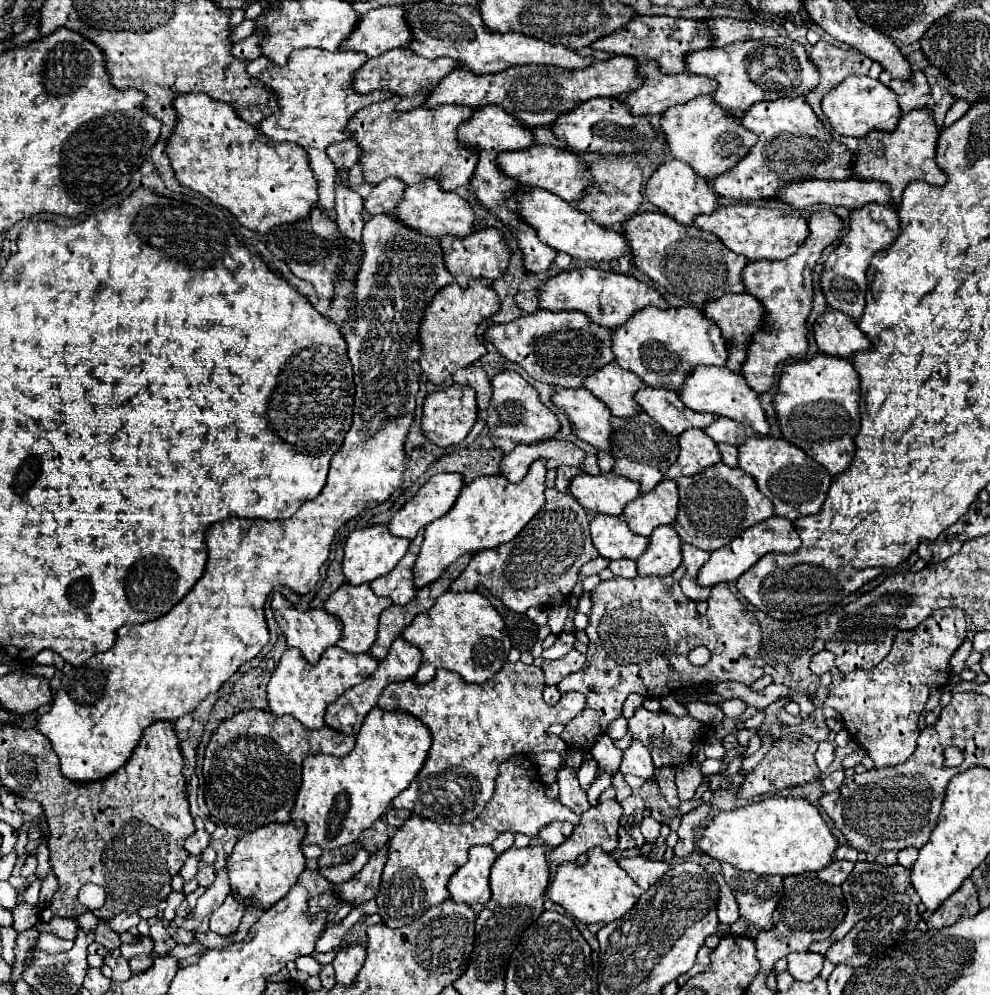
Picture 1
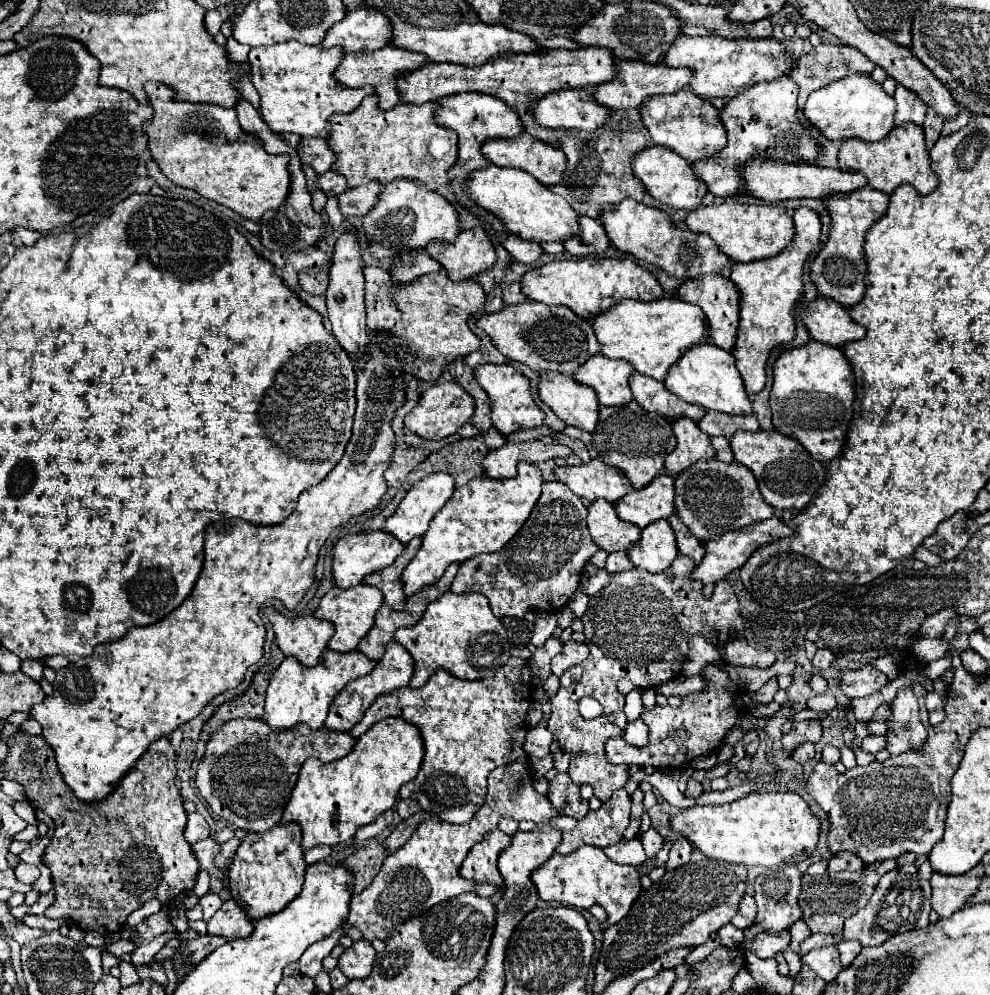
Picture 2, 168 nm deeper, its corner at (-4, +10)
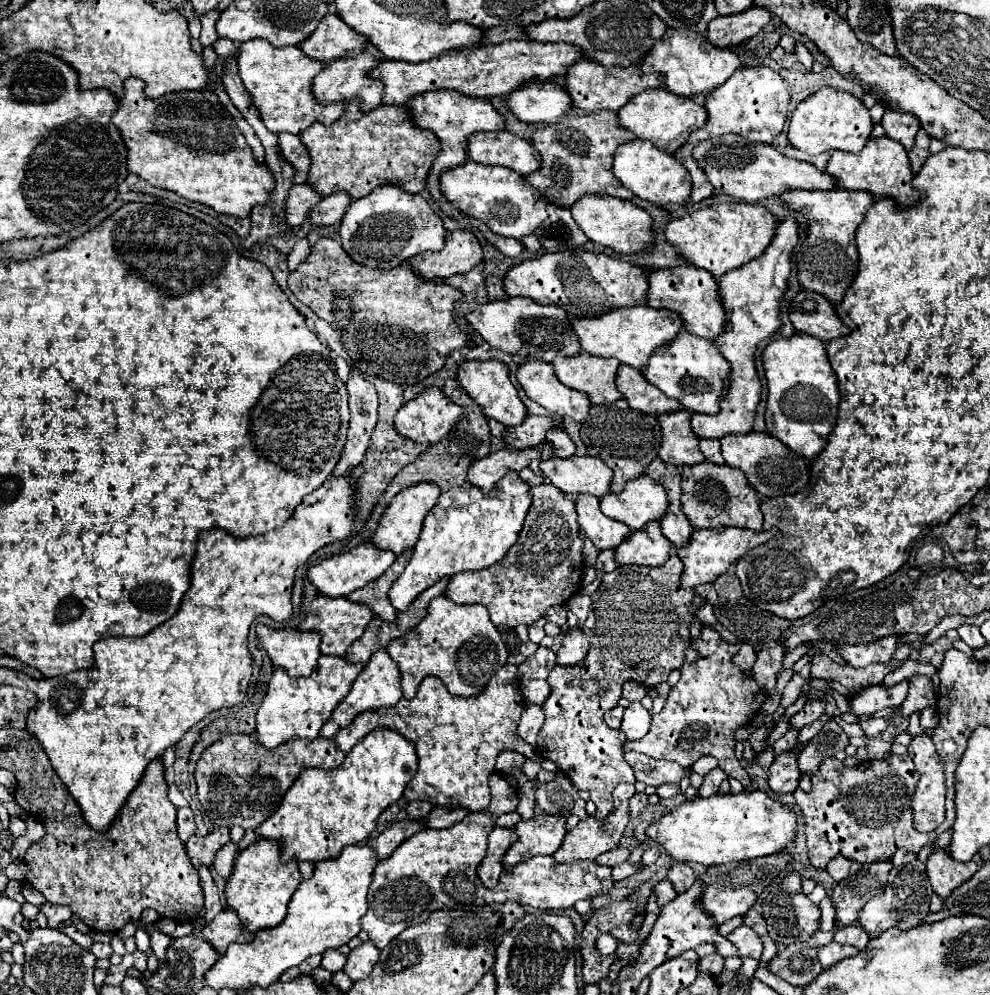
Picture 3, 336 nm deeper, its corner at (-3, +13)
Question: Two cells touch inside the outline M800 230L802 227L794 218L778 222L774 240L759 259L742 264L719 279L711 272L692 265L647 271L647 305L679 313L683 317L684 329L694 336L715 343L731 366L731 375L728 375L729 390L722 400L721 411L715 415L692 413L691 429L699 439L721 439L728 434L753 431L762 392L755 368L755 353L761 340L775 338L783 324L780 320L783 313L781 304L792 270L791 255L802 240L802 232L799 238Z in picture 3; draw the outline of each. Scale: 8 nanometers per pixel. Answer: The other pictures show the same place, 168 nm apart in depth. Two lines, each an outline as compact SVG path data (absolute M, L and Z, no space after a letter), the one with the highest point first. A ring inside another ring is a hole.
M794 218L778 222L774 240L759 259L742 264L718 279L719 293L725 308L725 329L712 342L730 363L731 375L728 375L729 390L722 400L721 411L715 415L692 413L691 429L699 439L721 439L728 434L746 434L753 431L762 392L755 368L755 353L761 340L775 338L783 324L780 320L783 313L781 304L792 270L791 255L802 240L802 232L799 238L800 230L802 227Z
M677 266L647 271L649 291L647 305L652 308L667 308L683 317L684 329L699 338L715 340L725 329L725 308L719 293L718 279L703 268Z

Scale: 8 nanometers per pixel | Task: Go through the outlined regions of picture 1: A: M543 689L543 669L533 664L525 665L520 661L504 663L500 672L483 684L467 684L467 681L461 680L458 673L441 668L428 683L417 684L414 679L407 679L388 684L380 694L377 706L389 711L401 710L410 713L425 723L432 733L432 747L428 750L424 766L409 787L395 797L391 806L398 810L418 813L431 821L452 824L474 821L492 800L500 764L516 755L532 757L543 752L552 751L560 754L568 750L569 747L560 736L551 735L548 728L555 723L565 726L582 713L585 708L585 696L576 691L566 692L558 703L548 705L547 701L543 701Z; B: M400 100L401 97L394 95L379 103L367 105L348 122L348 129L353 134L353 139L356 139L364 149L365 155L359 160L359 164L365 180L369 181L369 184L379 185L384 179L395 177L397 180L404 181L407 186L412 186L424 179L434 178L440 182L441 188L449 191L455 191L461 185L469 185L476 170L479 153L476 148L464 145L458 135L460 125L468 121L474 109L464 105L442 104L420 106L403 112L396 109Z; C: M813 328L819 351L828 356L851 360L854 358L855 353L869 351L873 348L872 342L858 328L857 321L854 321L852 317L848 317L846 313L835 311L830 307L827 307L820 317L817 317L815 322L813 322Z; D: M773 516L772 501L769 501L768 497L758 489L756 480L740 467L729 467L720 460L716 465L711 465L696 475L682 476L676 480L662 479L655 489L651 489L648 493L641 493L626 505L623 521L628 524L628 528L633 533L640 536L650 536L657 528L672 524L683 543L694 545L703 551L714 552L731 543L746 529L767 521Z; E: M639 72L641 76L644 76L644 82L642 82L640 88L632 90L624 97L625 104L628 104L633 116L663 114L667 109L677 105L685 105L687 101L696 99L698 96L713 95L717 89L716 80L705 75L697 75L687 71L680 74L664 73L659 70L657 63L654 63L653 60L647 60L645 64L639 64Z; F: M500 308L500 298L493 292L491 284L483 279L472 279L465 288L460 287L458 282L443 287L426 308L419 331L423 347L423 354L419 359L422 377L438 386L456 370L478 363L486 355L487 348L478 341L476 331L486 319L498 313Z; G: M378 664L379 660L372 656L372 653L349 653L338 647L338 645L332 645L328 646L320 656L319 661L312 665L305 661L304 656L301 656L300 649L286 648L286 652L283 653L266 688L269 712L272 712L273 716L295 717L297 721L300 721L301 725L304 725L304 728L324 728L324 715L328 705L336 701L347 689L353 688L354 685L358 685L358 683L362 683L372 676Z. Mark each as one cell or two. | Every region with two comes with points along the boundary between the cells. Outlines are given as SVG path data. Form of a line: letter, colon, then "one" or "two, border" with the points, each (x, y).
A: one
B: one
C: one
D: two, border (675, 480), (678, 506), (672, 523)
E: one
F: one
G: one

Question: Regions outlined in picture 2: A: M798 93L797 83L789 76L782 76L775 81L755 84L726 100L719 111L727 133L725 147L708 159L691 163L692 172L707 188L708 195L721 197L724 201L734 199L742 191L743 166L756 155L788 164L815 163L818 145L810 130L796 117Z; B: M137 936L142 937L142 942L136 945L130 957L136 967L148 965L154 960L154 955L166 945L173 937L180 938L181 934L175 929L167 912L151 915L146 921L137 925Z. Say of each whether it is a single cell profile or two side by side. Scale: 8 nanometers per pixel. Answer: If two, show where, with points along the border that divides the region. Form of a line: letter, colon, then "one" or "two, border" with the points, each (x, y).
A: one
B: one

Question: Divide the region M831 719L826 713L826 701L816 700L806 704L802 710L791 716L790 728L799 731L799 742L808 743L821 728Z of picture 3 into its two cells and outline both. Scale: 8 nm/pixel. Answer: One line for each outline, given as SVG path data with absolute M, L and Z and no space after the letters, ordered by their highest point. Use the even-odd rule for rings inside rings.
M816 700L806 704L802 710L791 716L789 722L790 728L798 731L816 722L821 714L826 713L826 701Z
M827 713L821 714L821 717L819 717L816 722L813 722L813 724L806 726L805 728L801 728L801 730L798 730L799 742L808 743L808 741L811 741L811 739L814 738L816 734L819 734L821 728L823 728L829 719L831 718L827 716Z

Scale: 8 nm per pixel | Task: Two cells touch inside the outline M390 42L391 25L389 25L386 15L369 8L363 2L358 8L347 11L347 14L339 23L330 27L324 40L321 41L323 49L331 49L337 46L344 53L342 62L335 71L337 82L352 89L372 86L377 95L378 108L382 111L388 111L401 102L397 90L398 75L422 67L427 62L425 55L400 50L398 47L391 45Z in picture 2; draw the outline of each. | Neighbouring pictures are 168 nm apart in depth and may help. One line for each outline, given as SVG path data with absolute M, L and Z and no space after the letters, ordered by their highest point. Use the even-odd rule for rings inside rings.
M361 3L358 8L347 11L344 18L339 23L330 27L324 40L321 41L323 49L340 47L344 54L362 51L377 51L381 47L386 47L391 42L391 25L388 18L378 10L369 8L365 3Z
M389 43L386 47L381 47L377 51L362 51L344 54L339 68L335 71L335 79L340 85L352 89L364 86L372 86L378 99L378 108L388 111L396 107L401 99L397 90L398 75L405 71L412 71L417 67L422 67L427 62L425 55L412 51L400 50Z

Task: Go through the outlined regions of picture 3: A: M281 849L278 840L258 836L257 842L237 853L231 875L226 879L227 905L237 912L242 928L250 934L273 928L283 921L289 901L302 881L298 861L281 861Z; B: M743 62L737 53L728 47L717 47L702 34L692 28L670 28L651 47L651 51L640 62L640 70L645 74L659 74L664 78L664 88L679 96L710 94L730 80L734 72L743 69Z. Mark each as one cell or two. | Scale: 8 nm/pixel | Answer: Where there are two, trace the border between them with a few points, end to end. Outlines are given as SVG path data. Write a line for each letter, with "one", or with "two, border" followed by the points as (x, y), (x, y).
A: one
B: one

